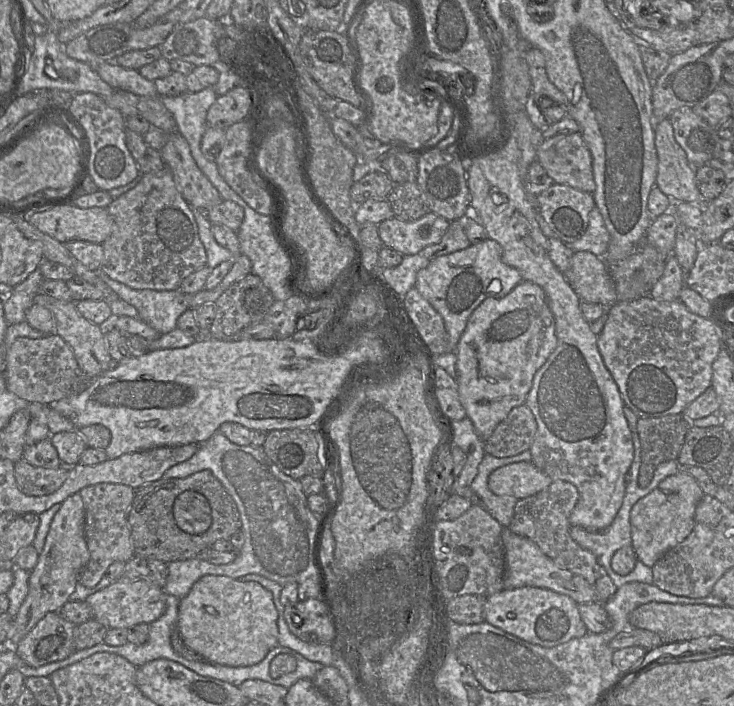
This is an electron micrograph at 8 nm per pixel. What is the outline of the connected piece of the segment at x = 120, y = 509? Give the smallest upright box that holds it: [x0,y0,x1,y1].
[79,483,135,587]

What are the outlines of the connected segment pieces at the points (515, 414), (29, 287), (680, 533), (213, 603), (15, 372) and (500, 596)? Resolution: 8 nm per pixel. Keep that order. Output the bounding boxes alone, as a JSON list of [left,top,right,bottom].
[[484,404,536,458],[3,267,43,326],[630,472,703,568],[177,575,278,666],[4,334,80,404],[484,586,588,648]]

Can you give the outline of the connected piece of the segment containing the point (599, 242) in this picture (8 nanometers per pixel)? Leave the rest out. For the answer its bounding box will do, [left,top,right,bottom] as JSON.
[566,207,610,257]

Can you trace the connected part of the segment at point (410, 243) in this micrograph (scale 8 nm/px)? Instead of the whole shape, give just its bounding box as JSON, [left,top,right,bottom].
[378,212,450,255]

